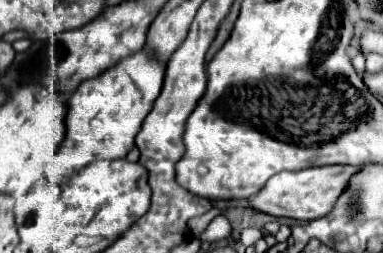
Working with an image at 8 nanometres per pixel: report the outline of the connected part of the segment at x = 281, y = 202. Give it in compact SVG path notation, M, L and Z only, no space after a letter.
M325 165L325 167L309 167L301 171L283 171L273 175L267 181L265 189L261 189L257 197L251 197L249 203L257 211L263 211L275 217L293 217L293 219L311 221L331 213L331 209L349 187L349 179L355 173L357 173L357 167L353 165Z

